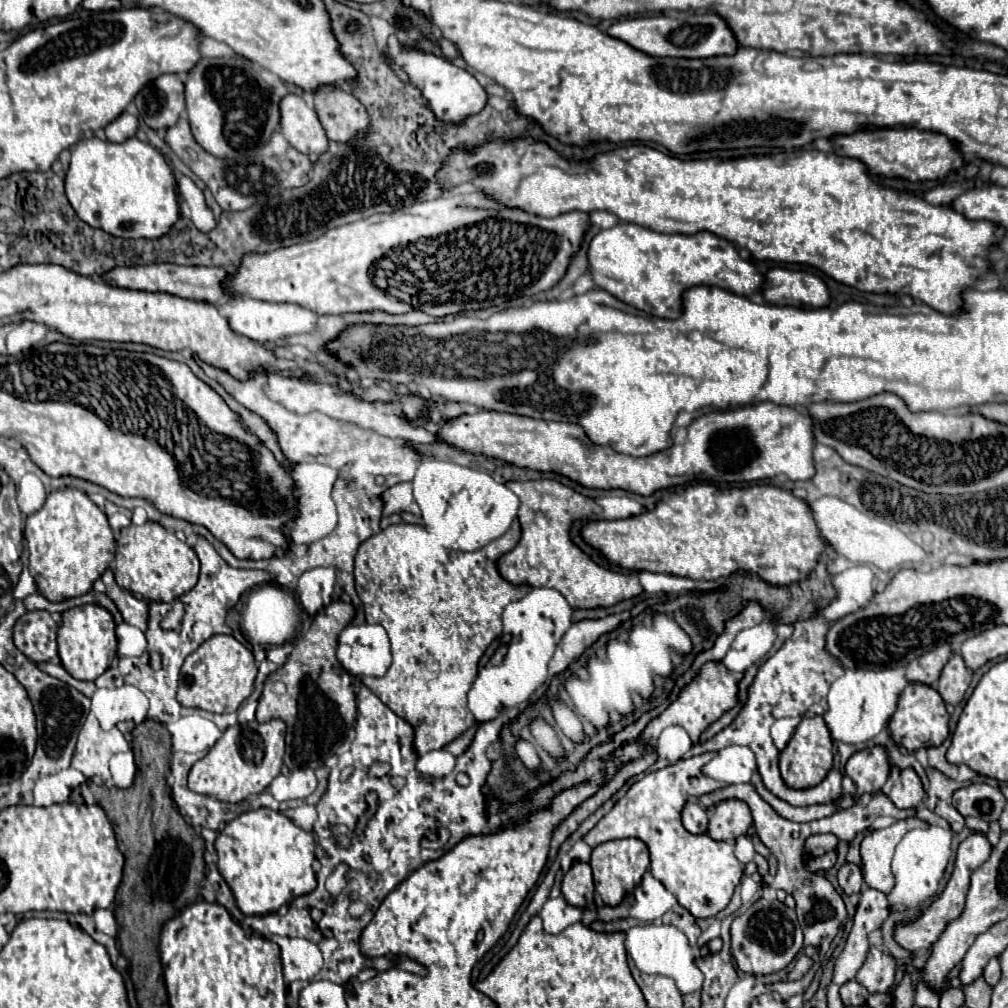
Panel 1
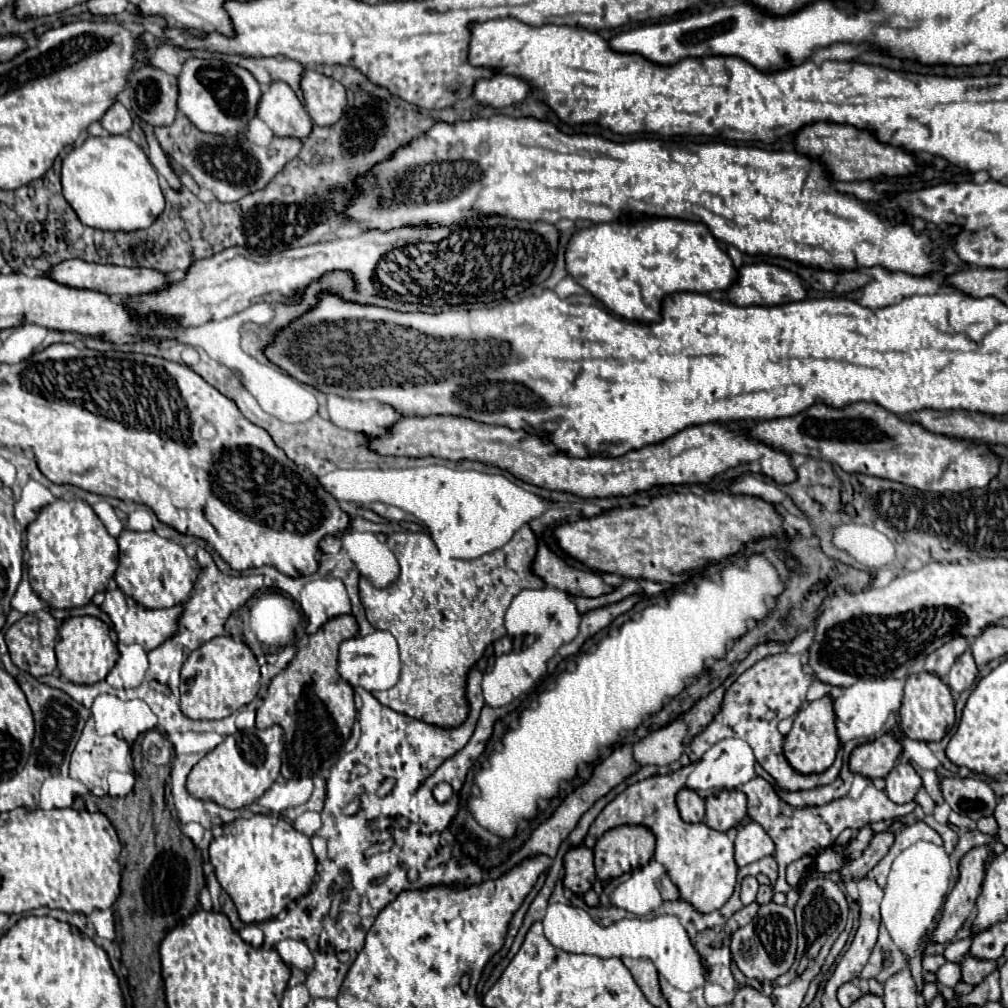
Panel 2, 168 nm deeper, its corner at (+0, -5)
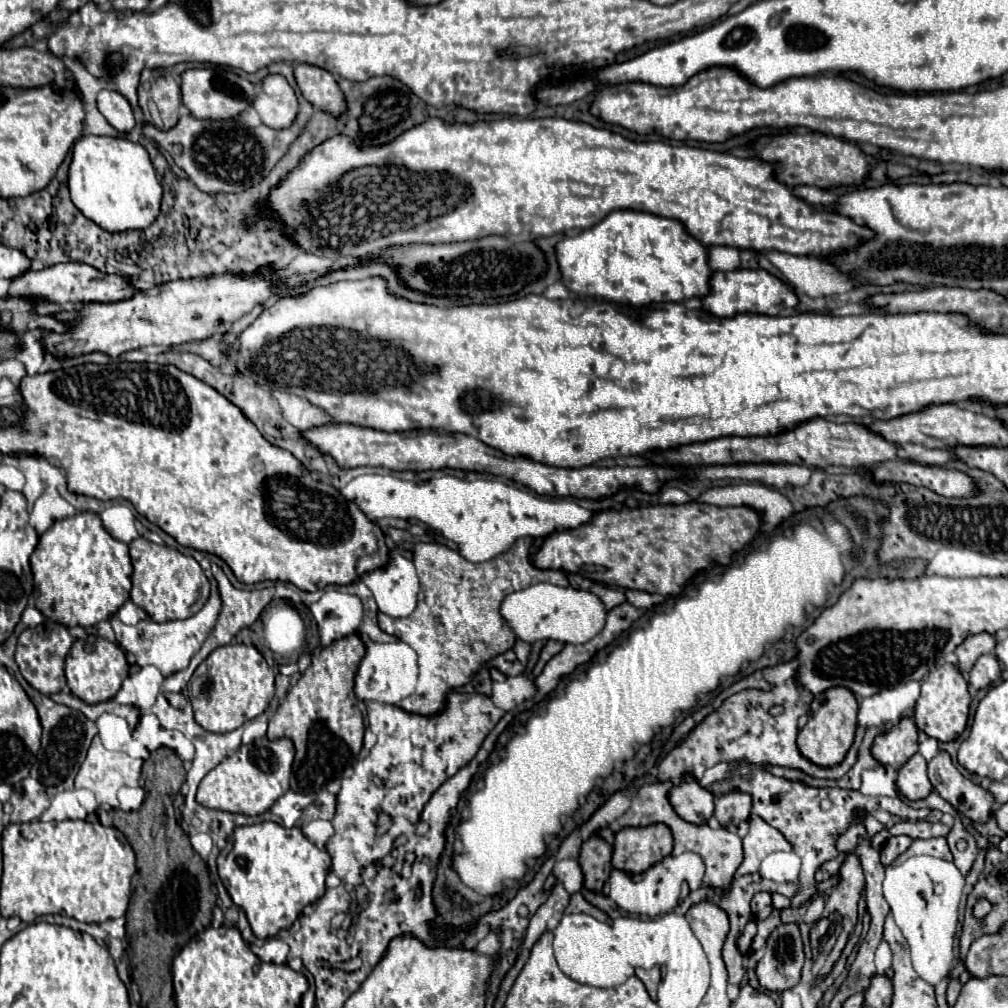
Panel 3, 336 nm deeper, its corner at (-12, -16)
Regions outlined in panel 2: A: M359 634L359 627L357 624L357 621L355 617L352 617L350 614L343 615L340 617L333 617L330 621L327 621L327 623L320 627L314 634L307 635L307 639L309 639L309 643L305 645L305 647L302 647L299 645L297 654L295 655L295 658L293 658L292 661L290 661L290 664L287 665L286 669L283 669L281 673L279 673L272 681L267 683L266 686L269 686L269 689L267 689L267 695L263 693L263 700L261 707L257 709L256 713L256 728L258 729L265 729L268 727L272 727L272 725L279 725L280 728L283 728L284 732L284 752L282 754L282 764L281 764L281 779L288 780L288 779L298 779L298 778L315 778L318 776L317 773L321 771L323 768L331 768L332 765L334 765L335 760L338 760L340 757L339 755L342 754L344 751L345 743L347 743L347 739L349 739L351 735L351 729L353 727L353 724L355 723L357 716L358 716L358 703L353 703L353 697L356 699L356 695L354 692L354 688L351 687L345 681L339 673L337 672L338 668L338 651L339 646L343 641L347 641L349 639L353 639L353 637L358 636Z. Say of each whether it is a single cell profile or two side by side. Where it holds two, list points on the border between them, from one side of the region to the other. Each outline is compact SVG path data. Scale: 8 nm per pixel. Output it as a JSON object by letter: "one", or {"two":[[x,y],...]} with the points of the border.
{"A":"one"}

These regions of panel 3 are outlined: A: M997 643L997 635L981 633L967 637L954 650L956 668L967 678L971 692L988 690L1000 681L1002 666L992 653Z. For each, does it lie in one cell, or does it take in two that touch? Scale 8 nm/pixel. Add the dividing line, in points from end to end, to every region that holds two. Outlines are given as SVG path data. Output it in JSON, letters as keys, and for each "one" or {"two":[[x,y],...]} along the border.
{"A":{"two":[[991,653],[982,654],[970,667],[967,677]]}}

